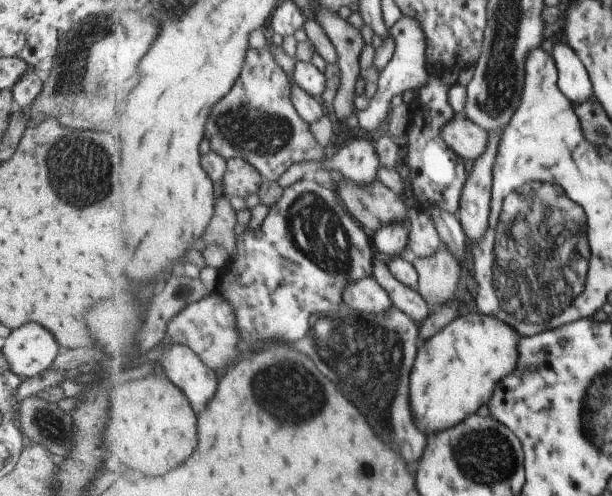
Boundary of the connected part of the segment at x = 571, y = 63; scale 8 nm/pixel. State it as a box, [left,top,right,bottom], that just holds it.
[553,42,595,105]

